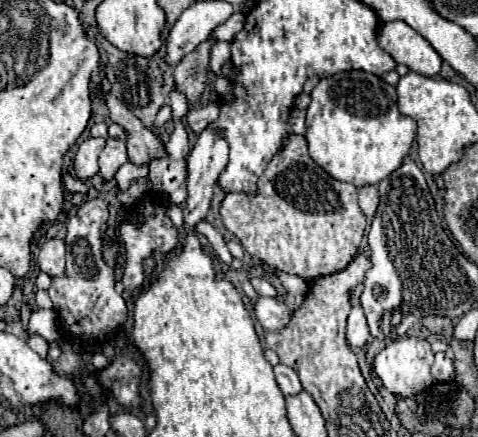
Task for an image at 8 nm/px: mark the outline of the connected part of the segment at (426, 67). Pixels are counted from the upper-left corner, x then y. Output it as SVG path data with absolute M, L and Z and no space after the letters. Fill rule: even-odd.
M395 20L385 22L381 32L377 34L379 46L393 56L395 62L409 66L409 70L423 74L423 76L435 76L441 70L441 56L435 52L435 48L409 24Z

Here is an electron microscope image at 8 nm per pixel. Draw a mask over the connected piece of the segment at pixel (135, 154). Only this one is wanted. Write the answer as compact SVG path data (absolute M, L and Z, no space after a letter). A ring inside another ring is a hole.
M97 90L97 96L105 100L111 122L119 124L127 132L127 156L133 164L141 166L153 158L163 156L163 146L161 146L163 142L149 128L145 128L141 120L137 120L137 116L133 116L125 108L125 104L121 104L121 100L117 100L117 96L103 90Z

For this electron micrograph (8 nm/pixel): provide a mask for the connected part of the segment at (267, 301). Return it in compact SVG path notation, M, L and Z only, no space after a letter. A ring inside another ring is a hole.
M261 294L257 296L253 312L265 330L281 330L291 320L291 310L281 300Z

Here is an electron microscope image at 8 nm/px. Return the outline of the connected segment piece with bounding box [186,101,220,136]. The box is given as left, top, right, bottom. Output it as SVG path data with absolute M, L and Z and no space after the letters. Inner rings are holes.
M209 101L198 108L191 110L186 118L188 130L196 134L196 136L201 134L207 124L217 119L220 112L220 104L216 101Z

